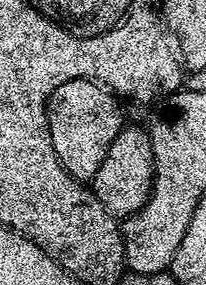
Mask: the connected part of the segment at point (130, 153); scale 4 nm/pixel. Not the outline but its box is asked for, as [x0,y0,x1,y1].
[91,127,153,219]

